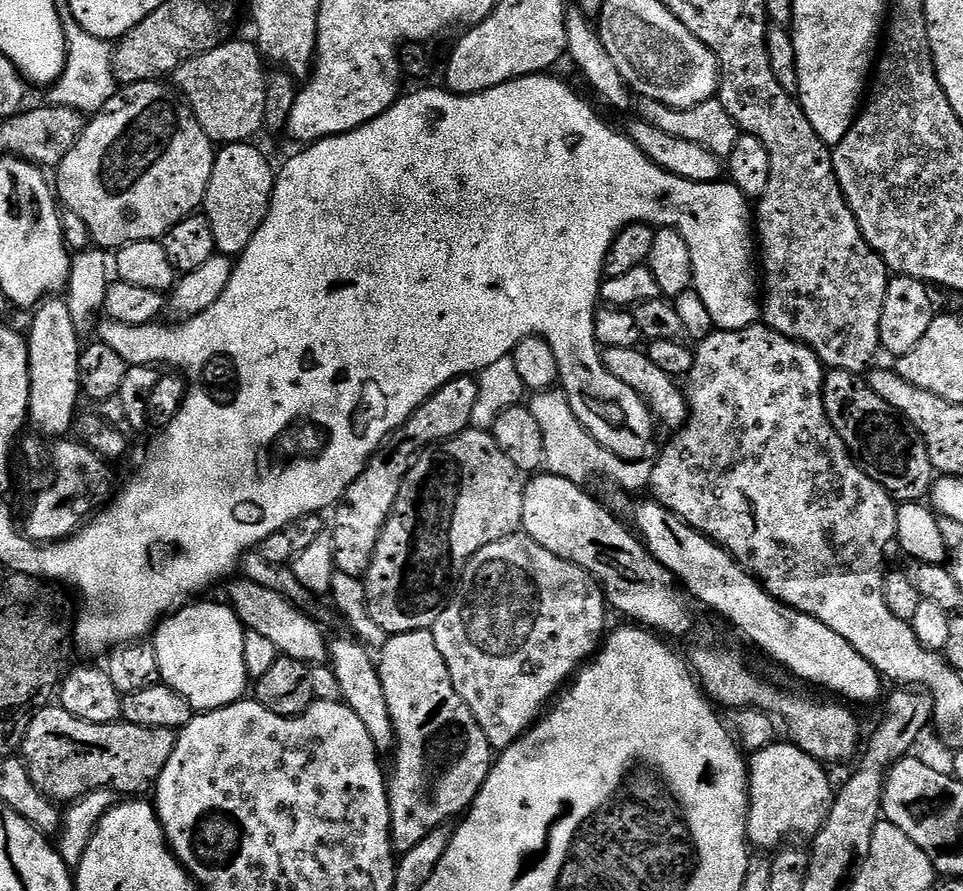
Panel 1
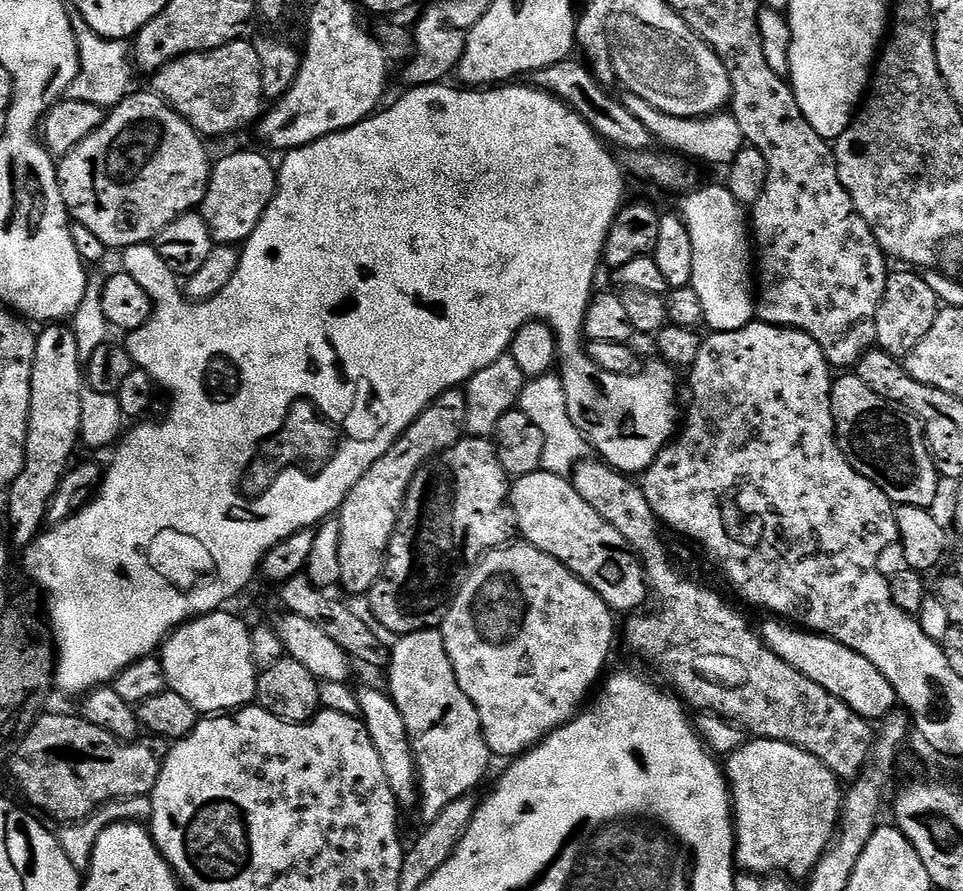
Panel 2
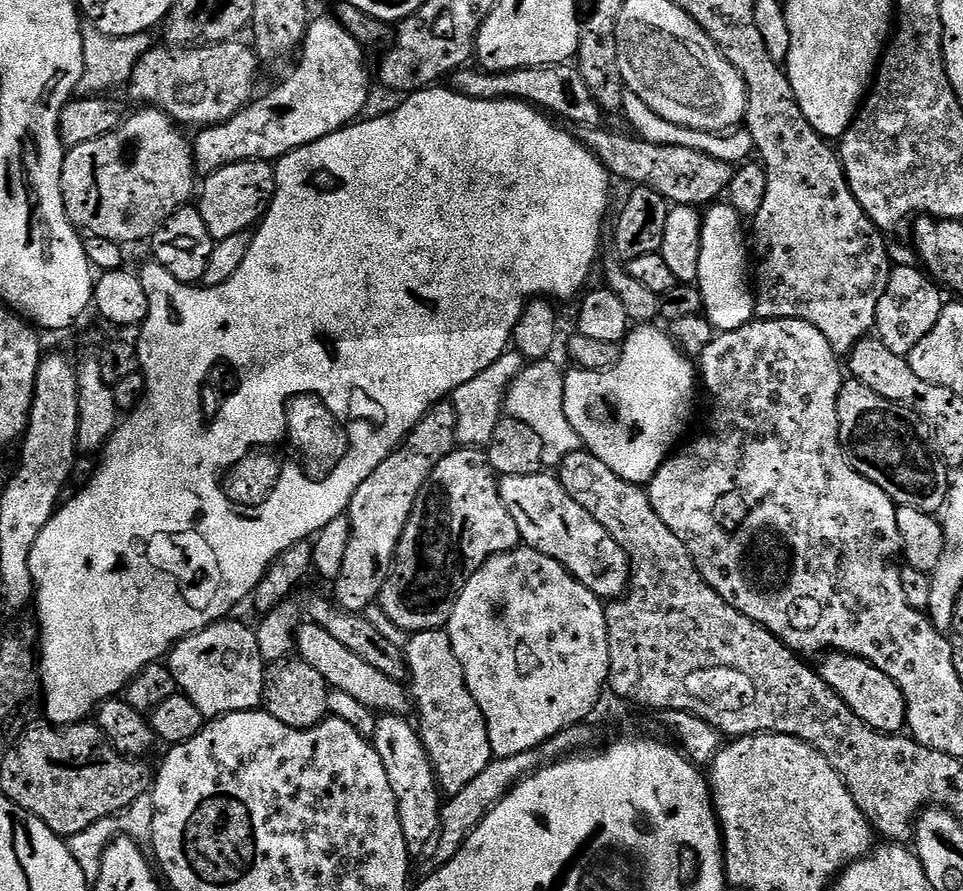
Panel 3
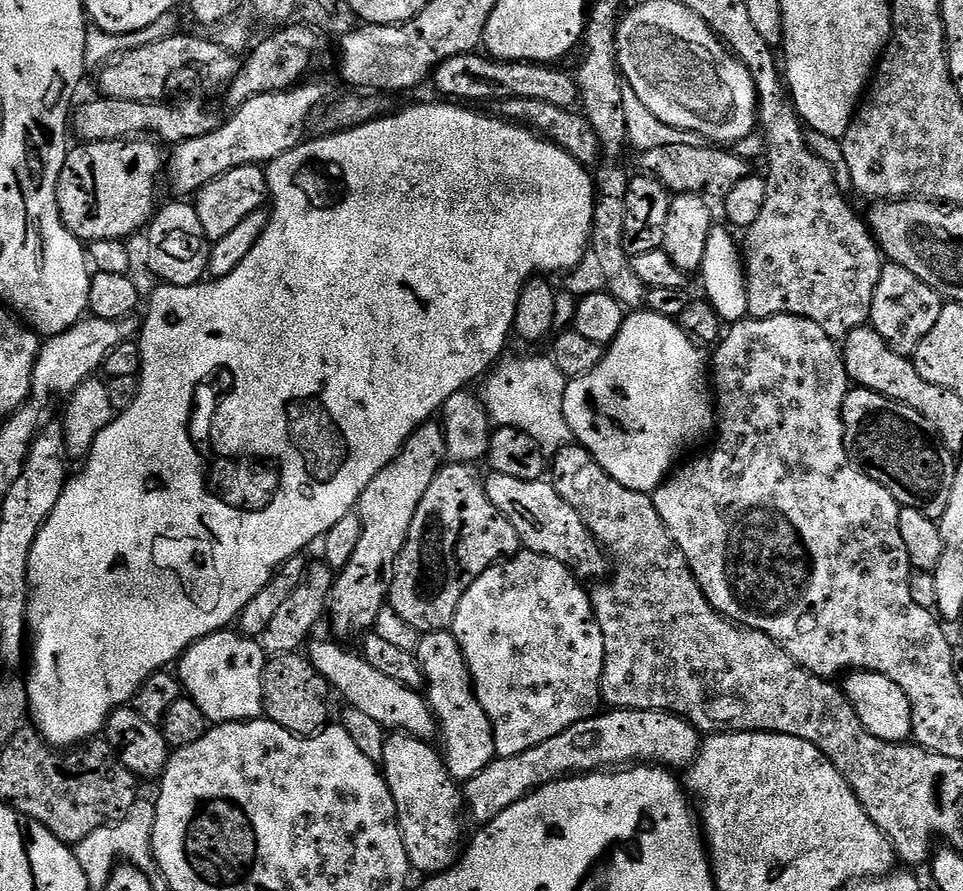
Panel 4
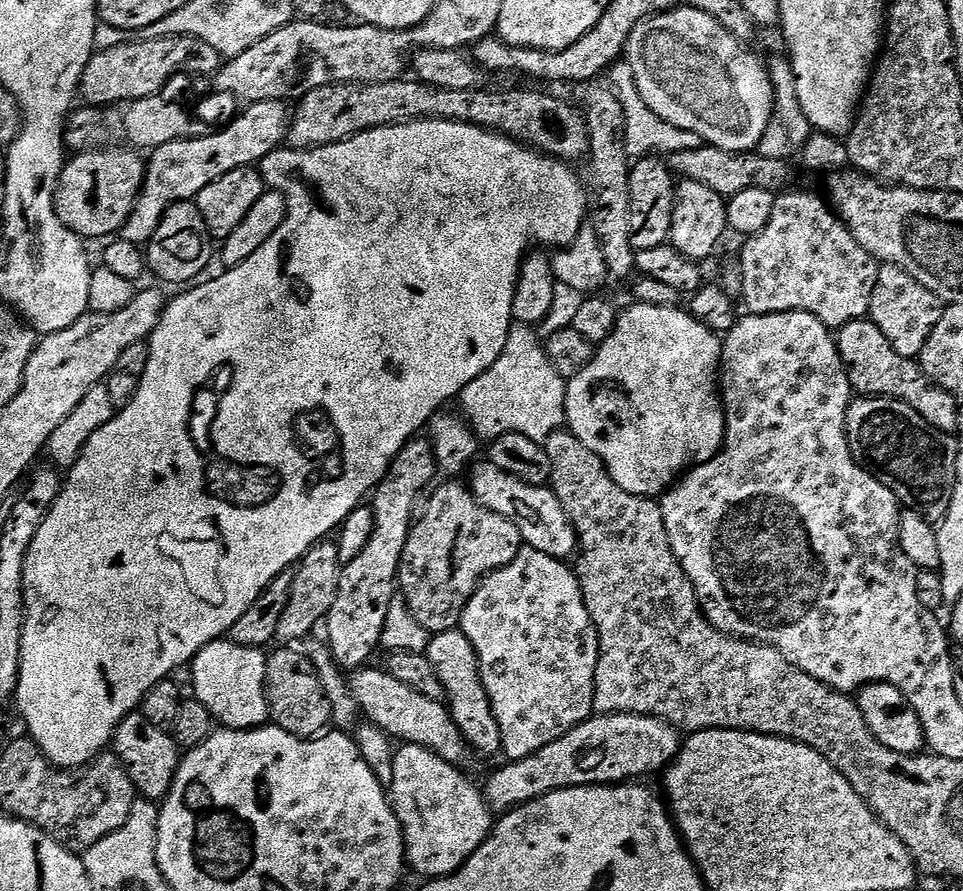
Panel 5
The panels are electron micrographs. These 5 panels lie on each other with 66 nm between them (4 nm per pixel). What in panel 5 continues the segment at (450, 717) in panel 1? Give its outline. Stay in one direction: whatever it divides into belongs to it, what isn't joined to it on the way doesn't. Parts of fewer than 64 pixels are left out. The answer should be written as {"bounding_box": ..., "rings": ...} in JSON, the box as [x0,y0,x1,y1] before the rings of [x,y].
{"bounding_box":[426,628,502,756],"rings":[[[459,628],[435,633],[428,641],[426,655],[430,666],[434,666],[434,674],[438,674],[438,682],[442,682],[444,687],[448,711],[469,748],[473,753],[480,755],[481,752],[484,756],[499,753],[502,749],[502,734],[498,730],[498,718],[494,718],[486,686],[482,686],[478,654],[474,646],[470,646],[470,638],[466,638],[466,634]]]}

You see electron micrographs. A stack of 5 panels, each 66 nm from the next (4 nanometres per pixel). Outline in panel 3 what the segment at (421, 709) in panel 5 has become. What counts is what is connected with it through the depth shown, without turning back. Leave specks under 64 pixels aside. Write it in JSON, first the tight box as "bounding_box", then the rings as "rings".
{"bounding_box":[296,622,410,717],"rings":[[[311,622],[301,623],[296,629],[296,652],[299,659],[310,662],[322,678],[326,678],[329,689],[350,694],[362,702],[362,706],[371,708],[377,714],[387,714],[389,716],[407,717],[410,712],[410,692],[401,681],[394,678],[386,678],[386,674],[374,670],[374,666],[369,666],[363,658],[358,658],[348,647],[342,646],[322,626]]]}

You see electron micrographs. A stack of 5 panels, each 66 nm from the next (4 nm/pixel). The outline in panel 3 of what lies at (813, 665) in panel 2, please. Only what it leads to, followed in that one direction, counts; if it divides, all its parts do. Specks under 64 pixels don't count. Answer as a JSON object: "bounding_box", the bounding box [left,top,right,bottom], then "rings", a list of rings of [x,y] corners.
{"bounding_box":[818,651,908,734],"rings":[[[831,651],[821,660],[824,661],[818,664],[820,676],[844,699],[846,706],[850,706],[850,710],[862,718],[862,722],[869,724],[876,732],[885,734],[905,731],[908,722],[906,698],[894,678],[882,674],[882,670],[874,668],[870,662],[848,656],[845,652]]]}

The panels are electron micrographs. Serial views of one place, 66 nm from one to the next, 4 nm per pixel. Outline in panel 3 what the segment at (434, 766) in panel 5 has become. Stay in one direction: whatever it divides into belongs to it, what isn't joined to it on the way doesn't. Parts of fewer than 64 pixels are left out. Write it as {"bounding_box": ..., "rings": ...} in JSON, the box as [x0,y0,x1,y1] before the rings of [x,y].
{"bounding_box":[370,715,442,853],"rings":[[[381,715],[376,721],[376,733],[370,739],[376,753],[386,766],[386,778],[390,778],[390,790],[398,801],[402,834],[413,853],[420,852],[424,844],[431,845],[440,831],[440,811],[442,809],[442,789],[436,779],[436,771],[420,740],[419,731],[408,725],[402,716]]]}

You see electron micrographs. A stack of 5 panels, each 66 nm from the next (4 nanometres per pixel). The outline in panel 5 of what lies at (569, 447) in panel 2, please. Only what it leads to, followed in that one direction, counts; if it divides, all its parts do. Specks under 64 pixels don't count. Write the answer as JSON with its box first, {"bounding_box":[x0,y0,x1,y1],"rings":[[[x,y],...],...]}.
{"bounding_box":[458,324,566,444],"rings":[[[516,324],[508,329],[506,346],[502,346],[502,354],[490,370],[478,374],[470,386],[466,386],[459,394],[458,405],[463,419],[476,433],[481,441],[497,440],[502,434],[526,434],[534,442],[543,444],[550,438],[550,434],[561,431],[566,424],[566,409],[564,397],[566,395],[566,381],[560,377],[558,370],[550,366],[550,358],[546,358],[541,337],[536,337],[531,327],[526,324]]]}

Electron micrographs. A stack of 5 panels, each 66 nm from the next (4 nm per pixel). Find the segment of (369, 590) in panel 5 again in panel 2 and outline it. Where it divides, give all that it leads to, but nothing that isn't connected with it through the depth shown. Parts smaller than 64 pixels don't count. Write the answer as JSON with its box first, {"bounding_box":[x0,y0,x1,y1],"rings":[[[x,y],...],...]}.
{"bounding_box":[338,388,467,597],"rings":[[[460,388],[443,392],[434,403],[412,423],[358,478],[354,490],[346,494],[344,504],[338,513],[340,521],[340,541],[338,542],[338,563],[342,565],[339,587],[348,591],[349,597],[363,596],[378,582],[384,569],[384,559],[388,556],[390,538],[396,529],[396,518],[404,505],[410,482],[418,474],[423,464],[434,456],[454,446],[465,435],[467,422],[467,398]]]}

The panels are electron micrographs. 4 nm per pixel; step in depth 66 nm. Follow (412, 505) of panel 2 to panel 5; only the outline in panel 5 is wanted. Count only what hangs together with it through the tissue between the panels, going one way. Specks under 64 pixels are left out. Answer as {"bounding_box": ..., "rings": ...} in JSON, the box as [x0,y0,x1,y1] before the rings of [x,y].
{"bounding_box":[398,482,522,634],"rings":[[[444,482],[439,485],[441,487],[433,494],[429,500],[424,504],[425,513],[420,520],[415,521],[412,525],[412,533],[408,536],[406,546],[400,555],[400,570],[398,573],[398,592],[402,597],[404,604],[408,607],[408,612],[418,622],[418,626],[422,626],[430,634],[438,632],[445,632],[451,628],[460,627],[460,619],[466,610],[466,606],[470,602],[470,598],[476,593],[479,588],[481,580],[491,574],[491,572],[498,571],[502,566],[506,566],[510,562],[514,562],[514,558],[520,553],[522,541],[518,534],[518,526],[514,526],[514,522],[510,522],[506,518],[502,518],[498,514],[494,514],[490,510],[486,510],[471,494],[471,491],[463,483],[460,482]]]}

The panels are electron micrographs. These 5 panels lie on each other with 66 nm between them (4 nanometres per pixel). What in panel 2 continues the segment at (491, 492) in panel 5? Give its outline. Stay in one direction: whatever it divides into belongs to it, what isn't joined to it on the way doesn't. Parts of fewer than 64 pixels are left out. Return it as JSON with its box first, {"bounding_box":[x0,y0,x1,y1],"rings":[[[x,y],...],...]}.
{"bounding_box":[510,470,650,614],"rings":[[[543,470],[517,476],[510,488],[510,503],[523,543],[532,544],[542,550],[542,554],[550,554],[550,558],[562,562],[562,566],[566,566],[579,580],[586,582],[590,590],[598,593],[613,613],[632,614],[645,607],[643,604],[650,600],[650,589],[643,562],[632,551],[626,538],[622,538],[622,534],[618,534],[618,530],[614,530],[614,526],[610,526],[610,522],[606,522],[606,518],[602,518],[602,514],[598,514],[598,510],[594,510],[594,506],[590,506],[582,494],[578,494],[578,490],[574,490],[569,477]]]}

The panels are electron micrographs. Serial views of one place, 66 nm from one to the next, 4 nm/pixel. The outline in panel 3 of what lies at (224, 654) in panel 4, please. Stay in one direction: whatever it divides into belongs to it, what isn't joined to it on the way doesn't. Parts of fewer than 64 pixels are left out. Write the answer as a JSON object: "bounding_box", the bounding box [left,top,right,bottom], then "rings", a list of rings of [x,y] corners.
{"bounding_box":[166,619,266,718],"rings":[[[222,619],[179,640],[166,657],[177,689],[202,710],[205,718],[259,709],[264,698],[266,661],[258,650],[258,638],[251,627],[232,619]]]}

